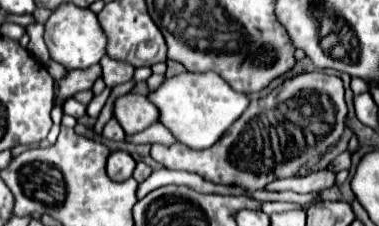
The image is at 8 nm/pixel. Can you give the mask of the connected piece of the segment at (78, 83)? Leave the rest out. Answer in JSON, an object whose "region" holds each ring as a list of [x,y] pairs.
{"region":[[[93,65],[89,69],[73,69],[67,71],[67,75],[63,79],[57,81],[55,87],[55,106],[51,111],[51,118],[55,125],[60,125],[64,114],[63,103],[73,97],[79,91],[91,89],[95,79],[101,75],[101,67]]]}

